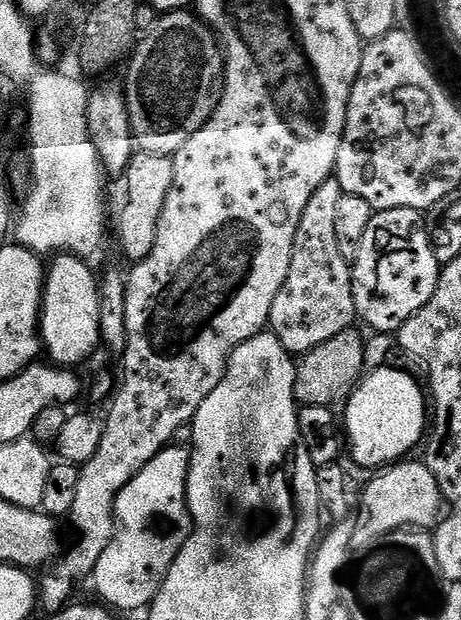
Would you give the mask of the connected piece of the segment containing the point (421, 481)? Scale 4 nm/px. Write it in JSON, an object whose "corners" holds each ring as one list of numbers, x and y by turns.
{"corners":[[415,458,396,462,384,467,378,474,372,475,375,477,368,482,367,489,364,490,361,498,359,514,356,513,355,516,356,528,352,538,354,549,358,550,358,548,363,547,363,549,366,549,374,543,374,540,380,538,380,536,386,536,396,529,431,530,438,525,445,512,445,501,441,494,441,486,437,482,437,478,433,478,433,470,429,470,426,463,419,461,418,464,417,461,411,459]]}

